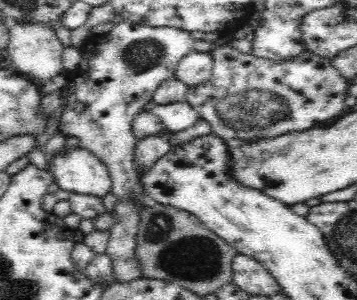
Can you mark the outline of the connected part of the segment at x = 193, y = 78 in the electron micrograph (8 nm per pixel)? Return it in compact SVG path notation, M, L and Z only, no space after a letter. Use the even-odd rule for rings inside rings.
M192 50L185 55L175 69L175 78L190 87L202 85L212 75L213 57L210 52Z

